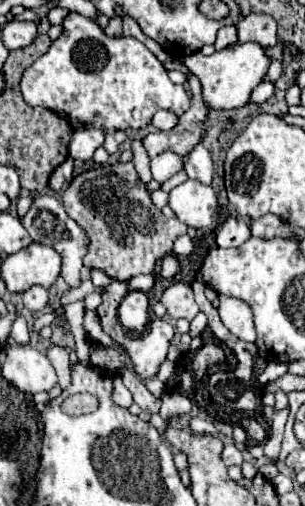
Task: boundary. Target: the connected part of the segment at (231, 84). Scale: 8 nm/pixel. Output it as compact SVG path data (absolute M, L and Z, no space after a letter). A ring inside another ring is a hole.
M238 43L238 45L228 47L224 51L216 51L210 57L200 55L200 51L186 55L184 65L188 69L194 69L194 75L200 79L204 105L208 109L226 111L226 109L244 107L248 103L248 97L250 97L252 89L262 81L266 69L270 65L270 59L258 43L244 43L244 45Z

